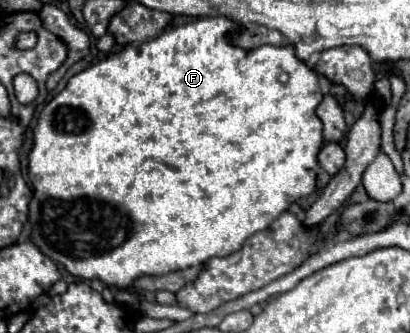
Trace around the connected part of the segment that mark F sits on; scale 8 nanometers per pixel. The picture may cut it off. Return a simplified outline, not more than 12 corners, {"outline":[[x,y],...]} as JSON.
{"outline":[[227,17],[67,81],[31,241],[133,285],[315,189],[323,93]]}

